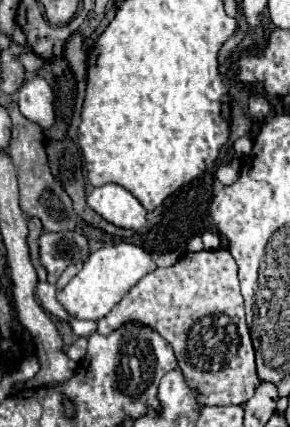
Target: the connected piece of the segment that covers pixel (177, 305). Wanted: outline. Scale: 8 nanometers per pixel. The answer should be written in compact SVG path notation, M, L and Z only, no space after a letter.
M226 249L188 253L172 267L148 273L104 319L98 321L98 331L102 335L108 335L128 321L138 321L142 325L154 327L174 347L178 367L186 383L196 389L198 405L244 405L248 399L254 397L260 385L254 365L254 347L244 319L244 299L238 285L238 267Z

